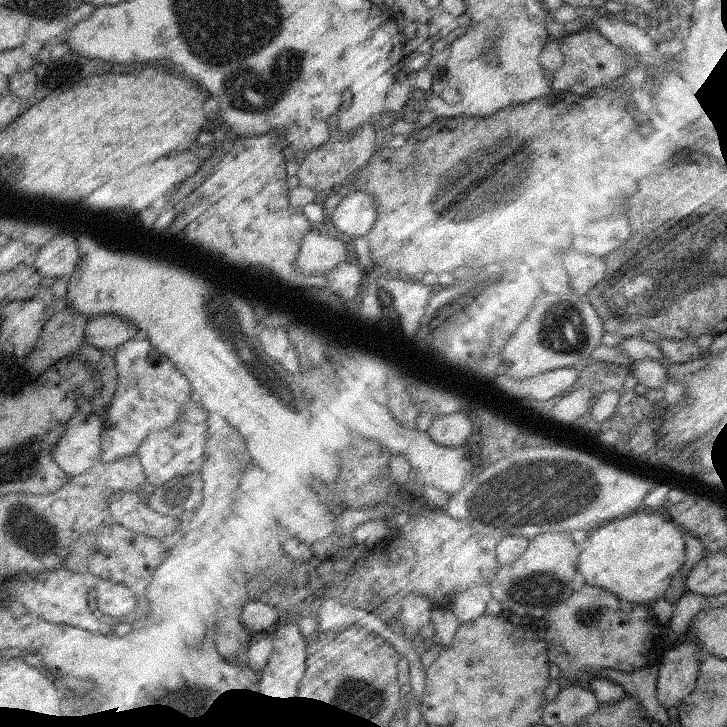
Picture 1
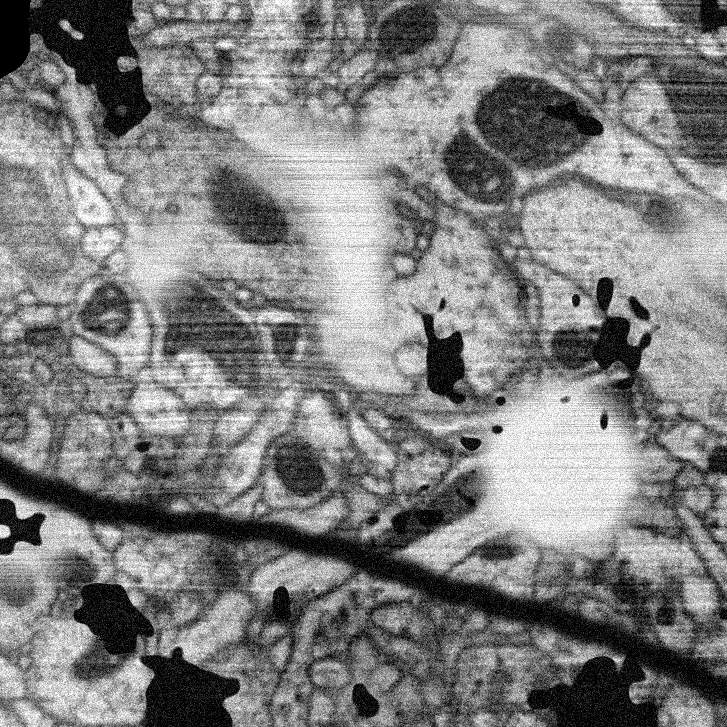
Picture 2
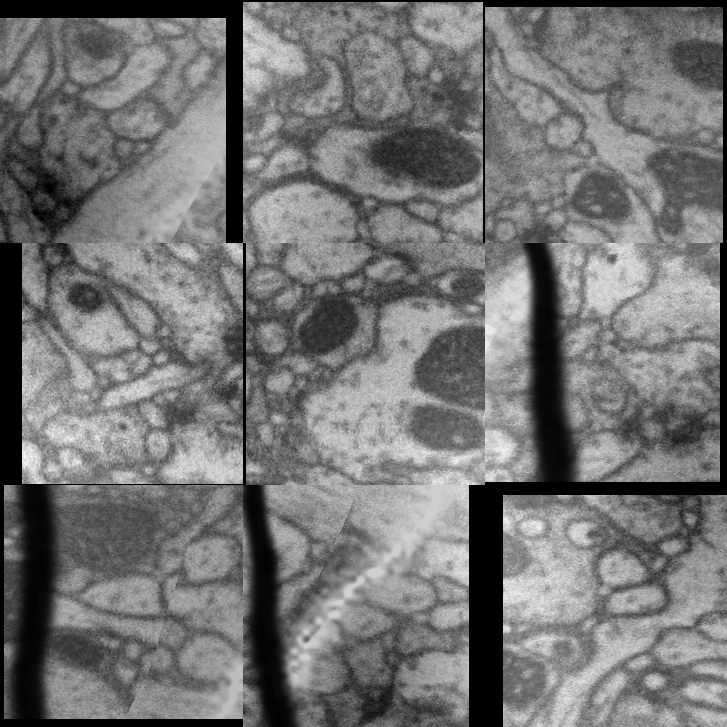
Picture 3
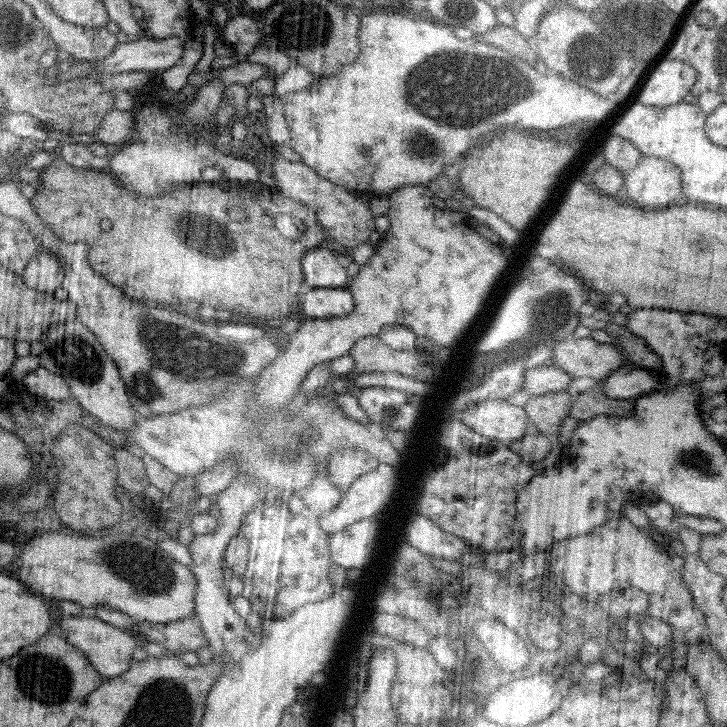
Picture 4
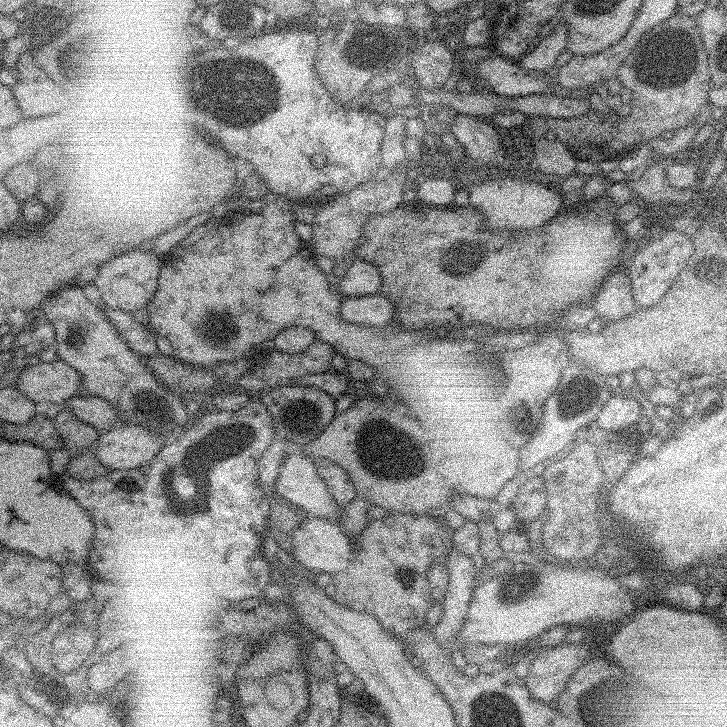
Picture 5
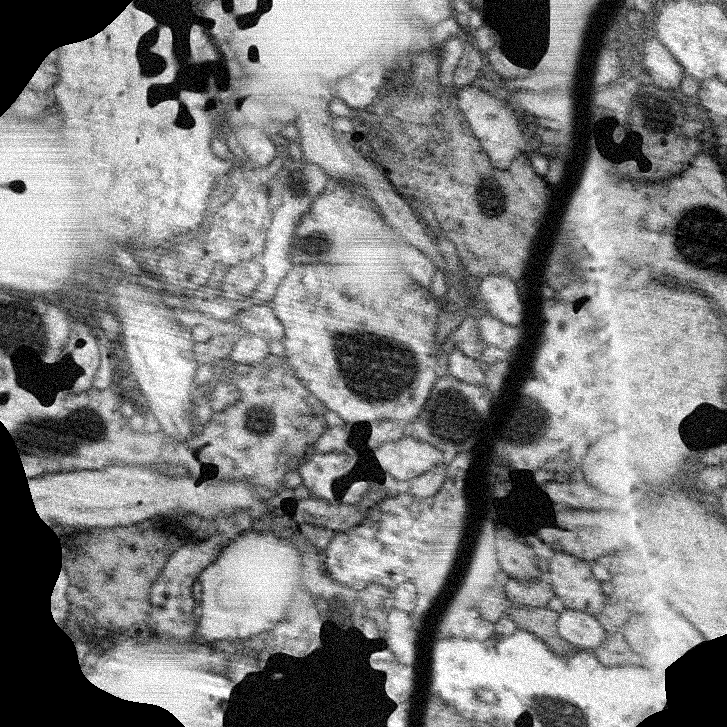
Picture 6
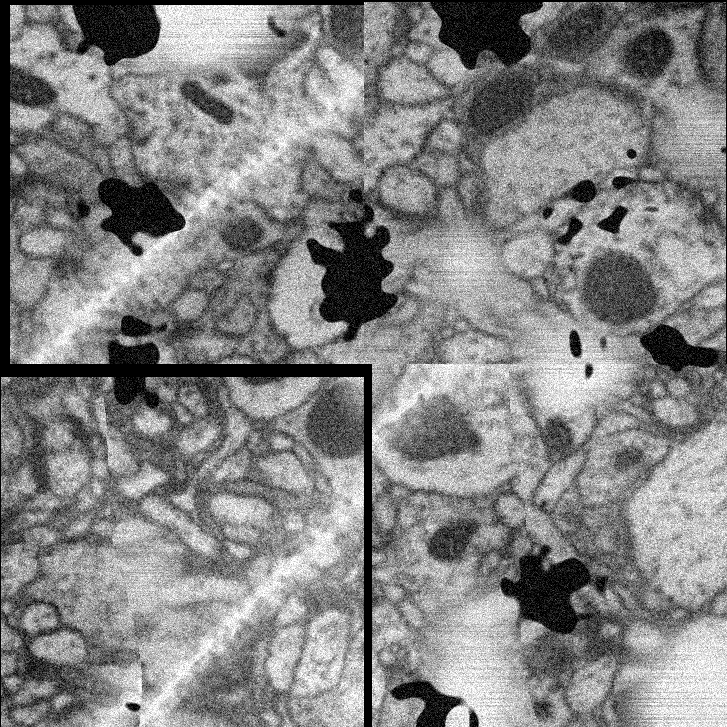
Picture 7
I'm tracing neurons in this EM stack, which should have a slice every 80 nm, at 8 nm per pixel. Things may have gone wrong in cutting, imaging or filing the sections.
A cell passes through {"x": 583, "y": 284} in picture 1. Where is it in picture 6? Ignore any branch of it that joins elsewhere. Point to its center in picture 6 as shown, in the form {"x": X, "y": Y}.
{"x": 357, "y": 92}

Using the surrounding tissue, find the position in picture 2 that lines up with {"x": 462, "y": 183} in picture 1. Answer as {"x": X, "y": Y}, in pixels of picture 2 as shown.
{"x": 259, "y": 211}

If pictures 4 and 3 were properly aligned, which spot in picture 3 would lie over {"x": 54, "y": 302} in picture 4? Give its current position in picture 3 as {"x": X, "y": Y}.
{"x": 577, "y": 154}

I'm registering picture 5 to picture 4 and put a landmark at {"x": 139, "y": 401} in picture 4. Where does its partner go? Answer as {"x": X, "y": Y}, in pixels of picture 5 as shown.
{"x": 523, "y": 425}

